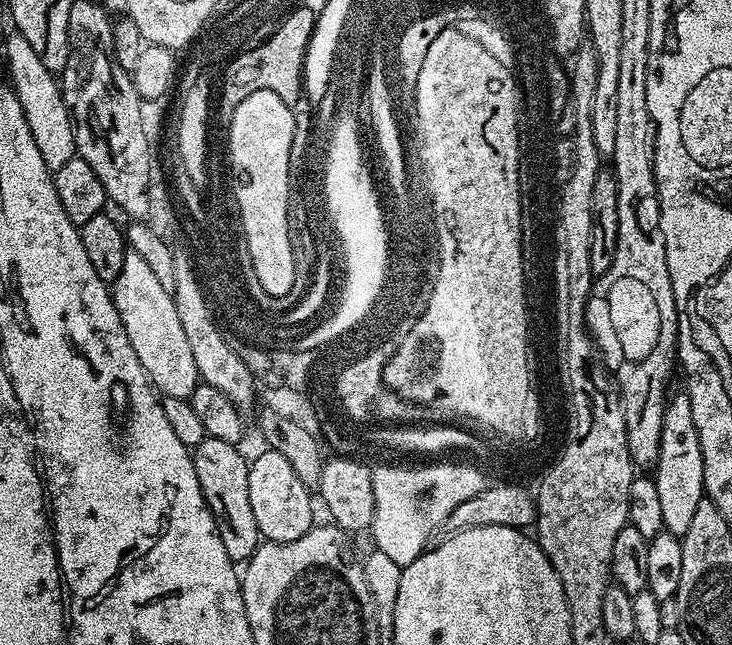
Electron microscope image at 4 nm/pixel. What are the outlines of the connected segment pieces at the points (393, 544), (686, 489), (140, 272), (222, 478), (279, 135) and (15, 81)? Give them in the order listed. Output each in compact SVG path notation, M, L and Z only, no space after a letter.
M395 462L373 467L374 518L370 535L376 539L374 548L401 566L417 560L429 547L428 539L447 525L450 514L458 510L466 498L474 498L474 494L484 491L486 481L480 473L483 471L468 464L424 464L421 468L399 468L400 464Z
M687 391L673 395L664 408L664 425L660 450L654 465L654 479L658 486L658 498L662 509L664 531L684 537L698 510L698 502L705 500L704 463L702 462L702 442L694 426L694 410L690 410Z
M136 252L126 254L126 262L122 262L122 274L111 284L112 301L122 318L122 326L126 326L126 338L130 338L130 346L134 346L134 354L138 354L138 362L142 362L144 373L152 381L152 387L161 397L189 399L196 385L201 383L198 366L194 366L194 353L190 350L190 341L182 331L182 318L178 314L172 294L162 290L162 282L150 271L150 265Z
M205 435L204 441L192 452L194 474L198 474L198 486L204 495L209 512L214 514L216 525L226 546L226 554L234 562L246 562L262 543L258 522L254 522L254 510L250 507L249 461L244 460L241 449L230 442Z
M254 90L247 95L238 108L234 110L233 120L226 130L228 136L228 156L232 159L232 172L236 175L236 194L234 201L244 210L244 221L248 230L248 241L253 250L253 259L257 271L263 273L261 283L269 290L286 290L288 284L292 284L292 254L293 251L287 247L286 236L290 232L288 188L290 181L288 171L290 170L291 143L298 129L293 105L282 102L278 94L270 90Z
M15 30L7 33L8 41L4 44L4 60L8 63L7 79L16 91L18 102L22 102L22 112L26 114L26 122L30 126L30 134L34 134L34 144L38 146L38 151L42 154L42 162L46 162L49 170L61 168L64 163L70 162L72 156L77 155L76 150L76 130L72 123L72 113L68 103L64 101L64 93L58 83L57 77L46 66L42 66L42 58L38 58L38 53L30 47L30 42L22 38L22 34Z

